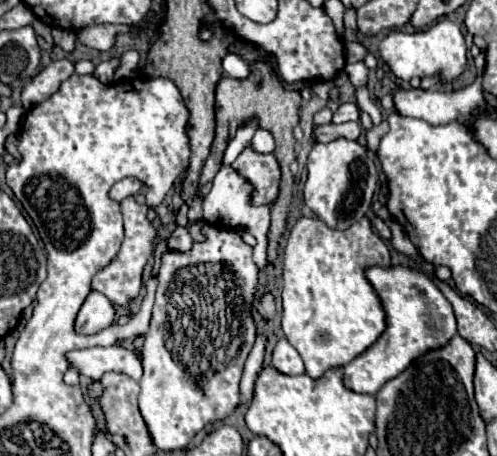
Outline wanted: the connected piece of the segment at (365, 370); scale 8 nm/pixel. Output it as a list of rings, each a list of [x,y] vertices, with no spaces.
[[[375,265],[365,269],[365,277],[383,305],[387,329],[369,349],[365,349],[343,367],[343,381],[357,393],[375,395],[389,379],[405,371],[413,359],[421,357],[427,351],[445,347],[457,335],[457,325],[451,303],[423,271],[403,265]]]

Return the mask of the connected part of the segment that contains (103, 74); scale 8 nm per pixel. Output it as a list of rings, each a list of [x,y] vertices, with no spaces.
[[[109,59],[109,61],[99,63],[99,65],[95,67],[95,71],[93,71],[93,77],[99,79],[101,83],[109,85],[109,83],[113,81],[113,73],[115,73],[115,67],[117,67],[117,65],[119,65],[119,59]]]

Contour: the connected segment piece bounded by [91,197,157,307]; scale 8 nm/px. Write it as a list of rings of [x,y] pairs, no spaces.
[[[125,197],[121,203],[121,213],[123,213],[123,221],[125,221],[125,239],[123,239],[123,245],[121,245],[121,253],[117,255],[117,261],[113,261],[111,265],[107,265],[105,269],[101,269],[95,277],[93,277],[93,283],[91,283],[91,289],[93,291],[99,291],[103,293],[113,305],[121,305],[121,307],[127,307],[133,299],[139,297],[141,293],[141,273],[143,273],[143,267],[147,265],[149,257],[153,255],[155,251],[155,239],[157,239],[157,231],[155,227],[147,221],[147,205],[139,205],[135,201],[135,197]]]

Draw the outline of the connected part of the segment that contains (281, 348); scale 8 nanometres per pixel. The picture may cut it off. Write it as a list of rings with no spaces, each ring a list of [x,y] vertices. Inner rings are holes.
[[[281,339],[275,345],[271,365],[273,365],[275,371],[279,371],[283,375],[301,375],[301,373],[305,373],[305,367],[303,367],[303,361],[301,361],[299,353],[285,339]]]

